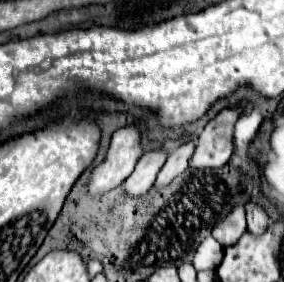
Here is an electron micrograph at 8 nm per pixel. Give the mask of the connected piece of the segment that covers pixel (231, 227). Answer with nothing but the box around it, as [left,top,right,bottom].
[211,206,247,246]

